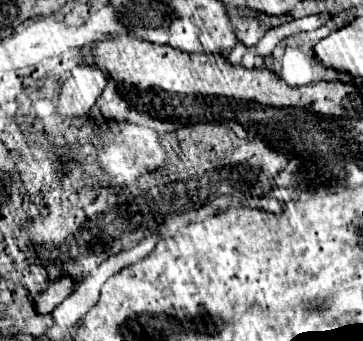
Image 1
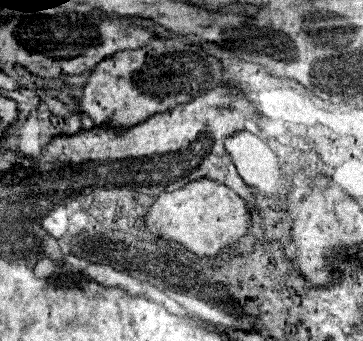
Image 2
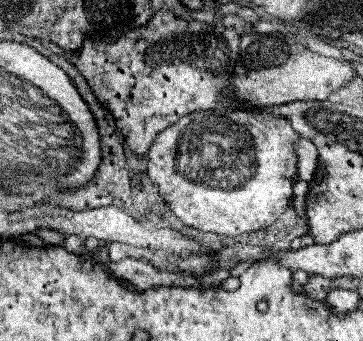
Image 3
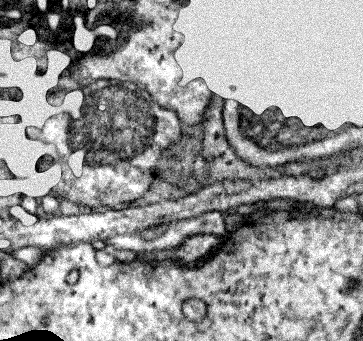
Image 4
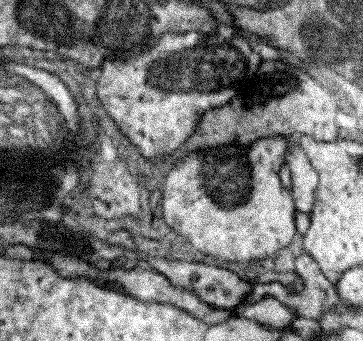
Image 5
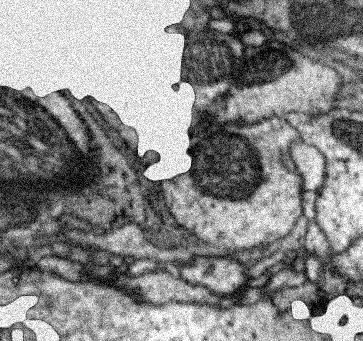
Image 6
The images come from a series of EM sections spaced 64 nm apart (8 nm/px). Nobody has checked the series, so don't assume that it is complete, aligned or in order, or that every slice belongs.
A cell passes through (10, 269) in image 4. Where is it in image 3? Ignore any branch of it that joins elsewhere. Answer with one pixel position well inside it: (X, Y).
(318, 288)

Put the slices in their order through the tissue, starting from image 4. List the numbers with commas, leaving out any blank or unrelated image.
4, 3, 6, 5, 2, 1

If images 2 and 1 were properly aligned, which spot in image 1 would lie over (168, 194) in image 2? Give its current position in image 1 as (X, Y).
(156, 132)

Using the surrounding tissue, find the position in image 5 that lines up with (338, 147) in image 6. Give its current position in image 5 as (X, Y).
(340, 172)

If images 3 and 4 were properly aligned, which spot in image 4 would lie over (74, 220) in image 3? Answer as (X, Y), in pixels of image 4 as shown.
(255, 189)

